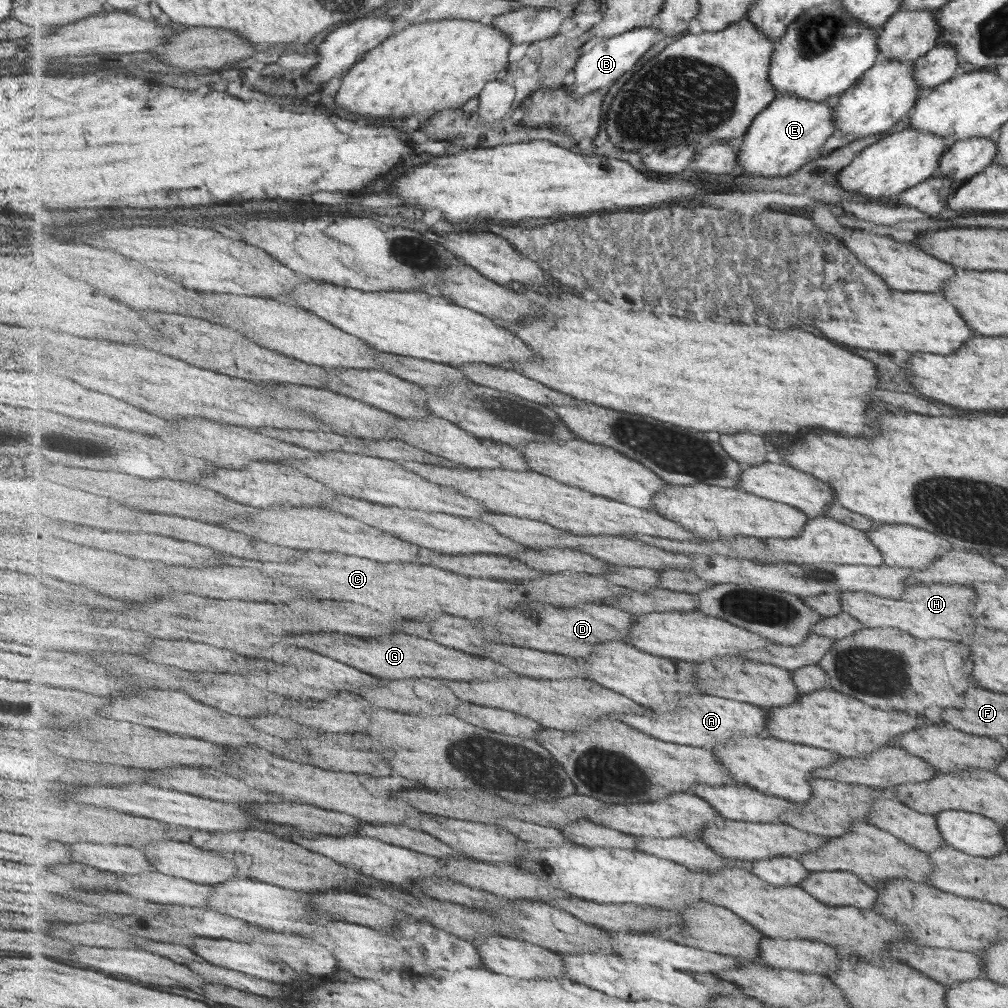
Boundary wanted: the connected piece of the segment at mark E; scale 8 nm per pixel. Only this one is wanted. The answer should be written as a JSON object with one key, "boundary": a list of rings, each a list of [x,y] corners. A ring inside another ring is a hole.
{"boundary":[[[787,94],[786,96],[777,98],[753,121],[748,132],[739,141],[739,162],[744,167],[742,173],[752,174],[753,176],[791,176],[802,166],[813,162],[813,160],[817,160],[820,157],[822,146],[825,146],[825,142],[835,134],[835,109],[836,100],[817,102],[817,100],[801,98],[800,96],[796,96],[796,94]]]}

